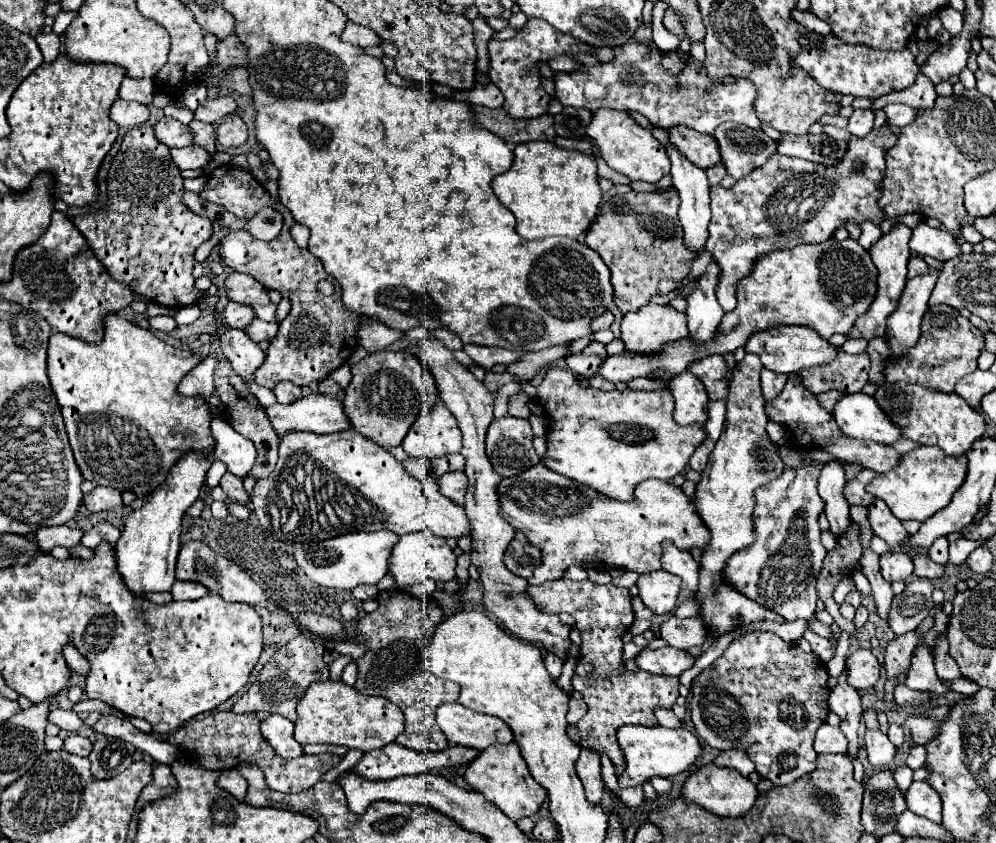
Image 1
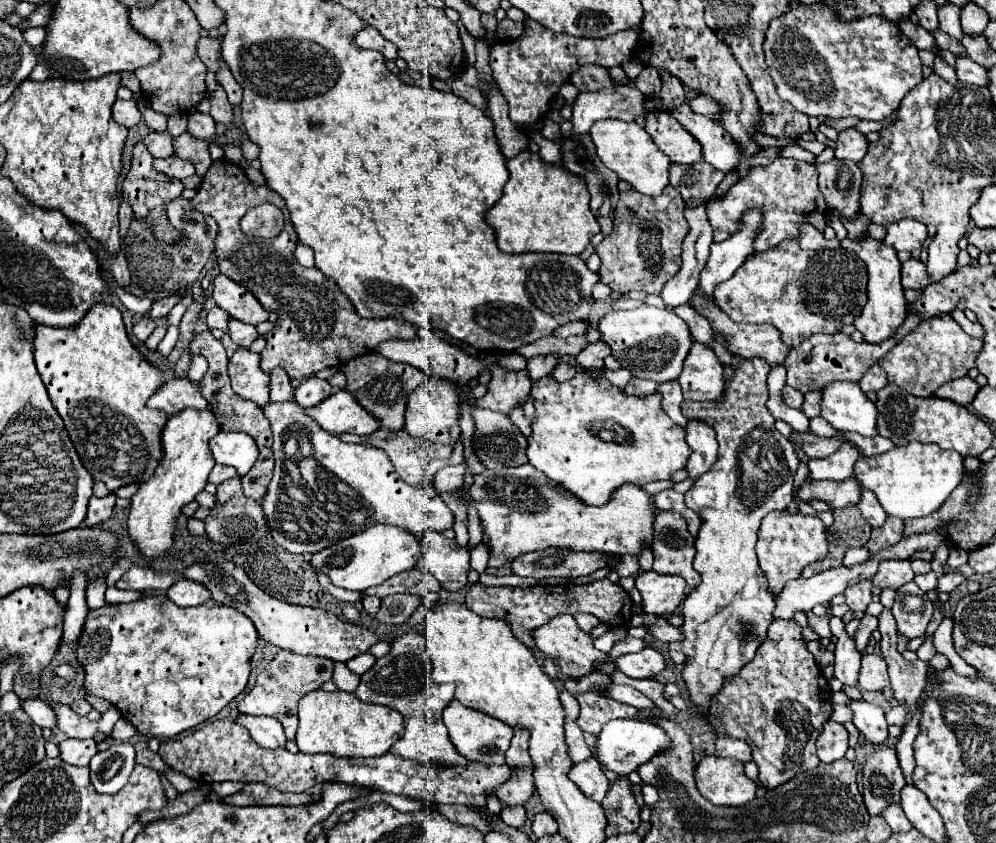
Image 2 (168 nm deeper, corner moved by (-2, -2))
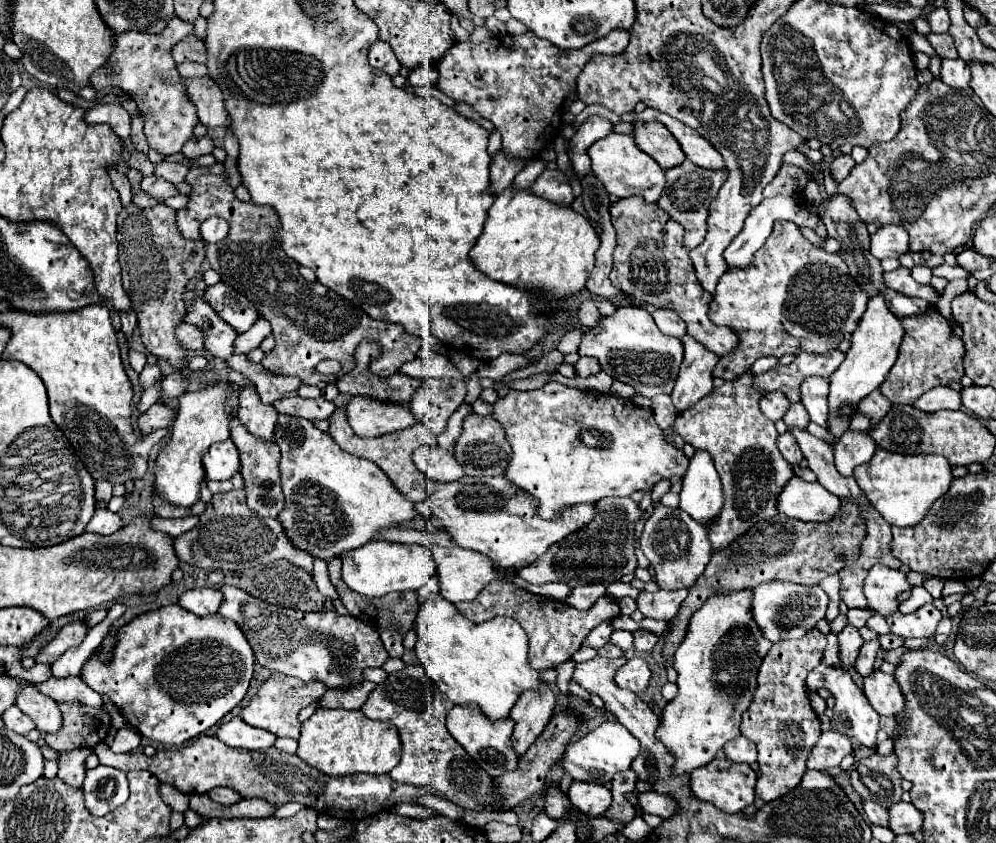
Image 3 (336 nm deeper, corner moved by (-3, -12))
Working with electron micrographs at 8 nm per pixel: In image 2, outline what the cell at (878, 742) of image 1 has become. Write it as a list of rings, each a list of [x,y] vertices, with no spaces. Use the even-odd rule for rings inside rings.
[[[850,700],[848,708],[852,710],[854,726],[864,734],[870,744],[886,744],[888,740],[888,724],[884,718],[884,710],[866,702],[866,700]]]

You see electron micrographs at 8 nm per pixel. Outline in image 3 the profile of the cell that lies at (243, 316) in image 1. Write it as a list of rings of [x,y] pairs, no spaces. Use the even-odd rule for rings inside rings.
[[[179,324],[177,328],[177,340],[187,348],[187,350],[195,350],[199,354],[205,354],[207,356],[207,350],[205,350],[205,334],[203,330],[199,330],[199,326],[191,326],[191,324]]]

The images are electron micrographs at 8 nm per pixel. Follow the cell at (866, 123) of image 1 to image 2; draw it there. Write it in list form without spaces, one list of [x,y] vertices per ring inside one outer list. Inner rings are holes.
[[[848,128],[844,132],[840,132],[838,142],[836,142],[836,158],[838,160],[852,160],[852,162],[860,162],[862,156],[866,154],[868,142],[864,138],[864,134],[860,134],[854,128]]]

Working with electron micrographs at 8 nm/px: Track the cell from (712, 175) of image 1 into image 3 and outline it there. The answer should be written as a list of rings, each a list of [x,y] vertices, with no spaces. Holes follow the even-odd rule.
[[[683,162],[681,166],[675,166],[671,170],[665,170],[667,176],[667,186],[659,198],[659,206],[673,218],[677,220],[683,228],[685,228],[685,236],[683,242],[687,246],[687,250],[695,248],[703,236],[705,236],[705,220],[709,214],[709,204],[717,198],[719,188],[723,186],[727,172],[713,172],[713,170],[705,170],[695,166],[693,162]]]

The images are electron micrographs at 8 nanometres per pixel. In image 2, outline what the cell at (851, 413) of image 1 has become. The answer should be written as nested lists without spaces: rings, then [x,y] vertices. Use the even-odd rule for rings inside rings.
[[[836,380],[822,390],[820,416],[828,420],[838,432],[858,432],[862,436],[876,436],[876,406],[866,398],[856,382]]]

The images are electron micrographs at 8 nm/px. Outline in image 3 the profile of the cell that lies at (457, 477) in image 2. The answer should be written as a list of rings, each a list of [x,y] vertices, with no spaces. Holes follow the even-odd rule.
[[[421,446],[415,454],[415,464],[417,468],[431,480],[437,480],[439,484],[445,482],[455,482],[463,478],[463,468],[455,462],[453,454],[439,446]]]

